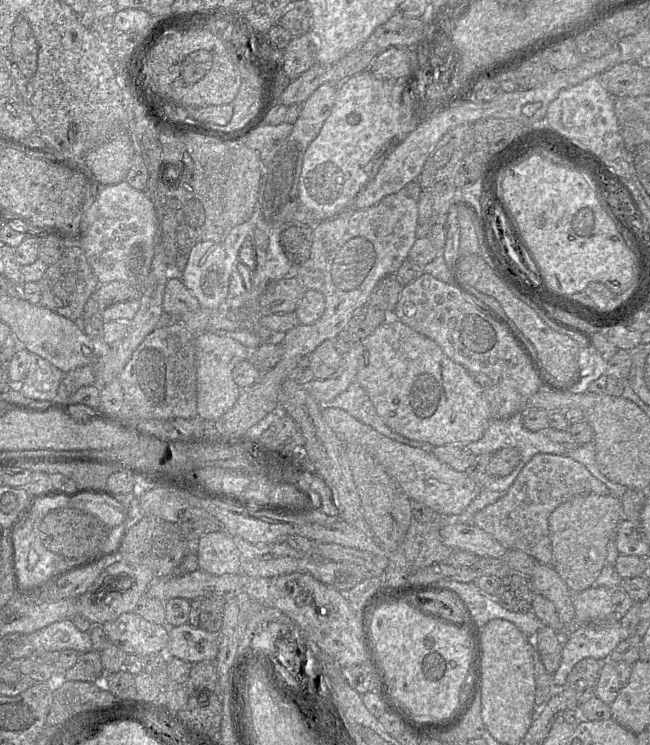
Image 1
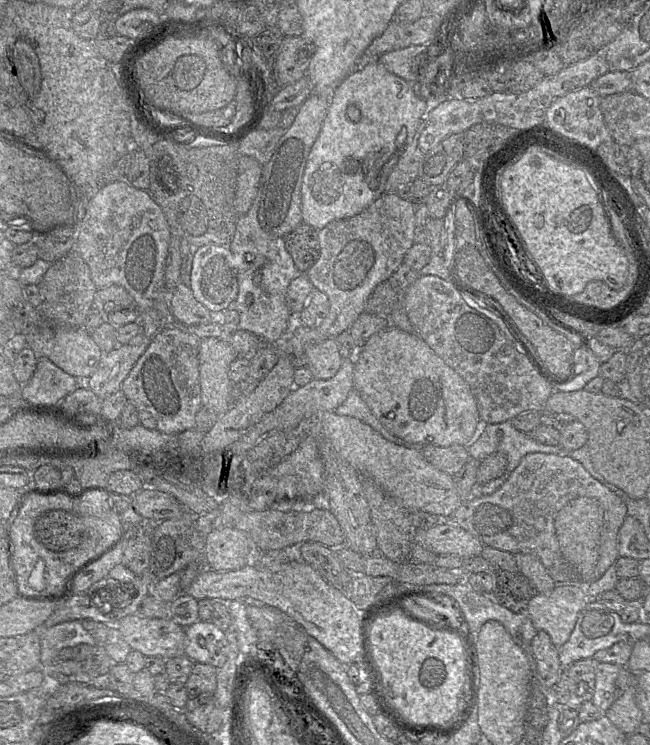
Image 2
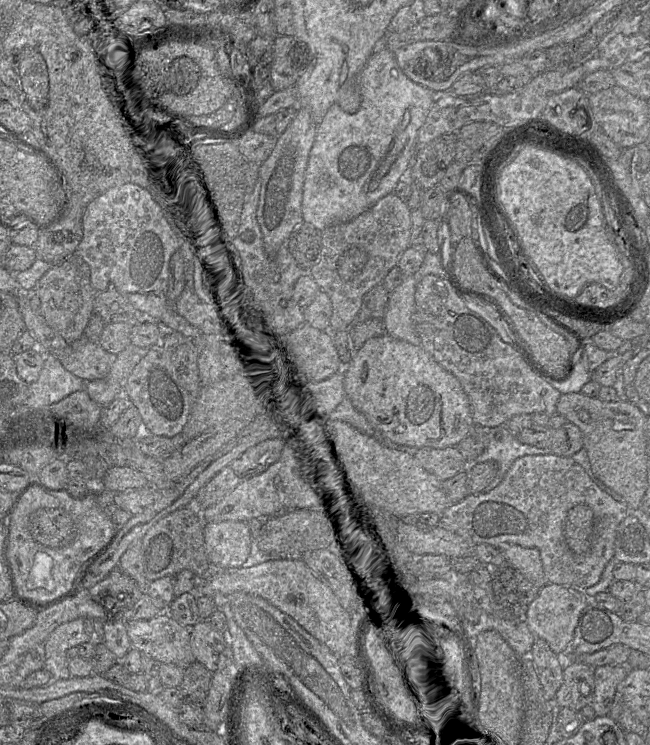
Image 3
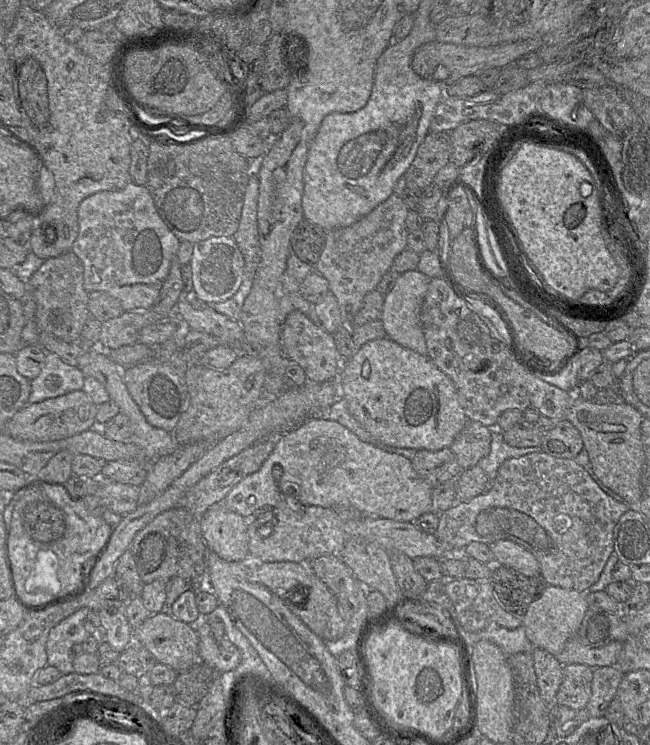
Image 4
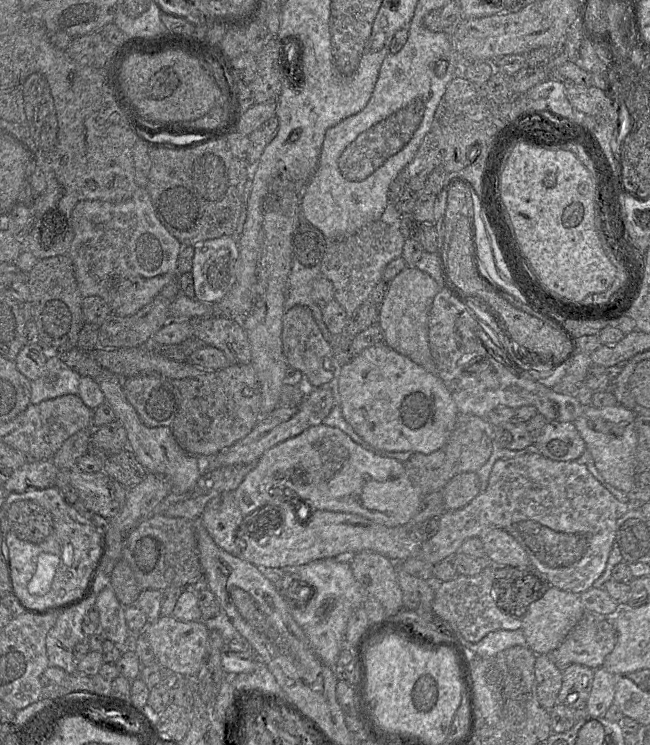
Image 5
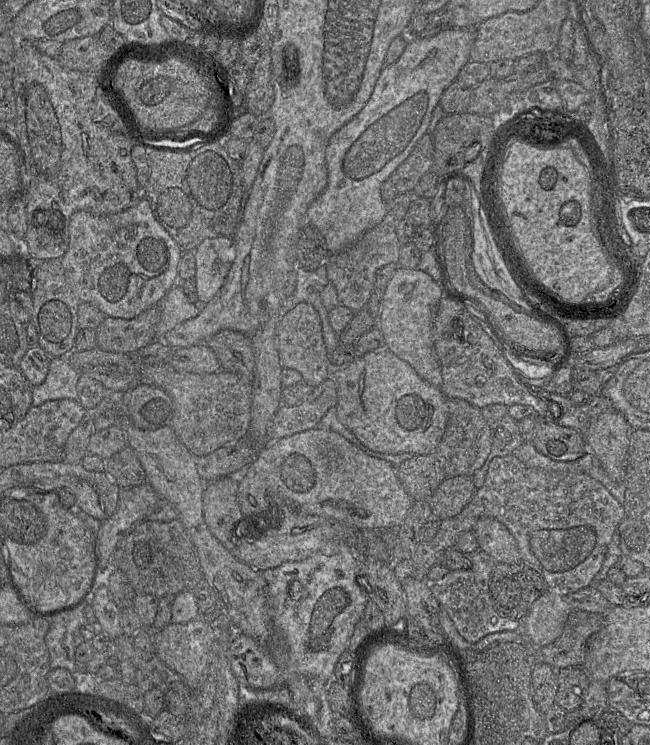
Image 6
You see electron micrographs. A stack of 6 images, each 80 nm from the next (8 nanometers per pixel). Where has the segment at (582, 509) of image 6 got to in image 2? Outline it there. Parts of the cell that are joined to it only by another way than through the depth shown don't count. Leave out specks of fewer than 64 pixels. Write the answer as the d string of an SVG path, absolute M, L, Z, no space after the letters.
M529 453L525 455L519 465L515 468L515 470L511 473L509 478L505 481L505 483L494 493L490 495L473 495L470 498L463 500L463 503L450 515L448 519L441 519L441 520L448 520L450 522L453 522L457 524L458 526L462 527L464 530L468 531L470 534L472 534L474 537L476 537L484 546L490 546L495 549L507 551L513 554L517 553L528 553L535 555L538 557L538 559L541 561L541 563L544 565L544 567L547 569L549 575L554 580L554 582L557 584L581 584L581 576L577 569L568 562L564 556L561 553L559 542L556 536L555 527L554 527L554 518L557 512L562 509L569 501L578 498L578 497L588 497L588 498L594 498L600 502L600 504L603 507L604 510L604 524L601 532L600 537L600 545L599 545L599 556L598 561L595 567L594 571L594 580L597 580L601 578L601 576L605 573L605 571L615 563L617 558L619 557L618 554L618 533L619 529L622 526L624 519L627 515L627 506L626 501L622 499L621 497L615 495L610 489L608 489L606 486L601 484L599 481L594 479L587 470L583 467L583 465L572 459L568 454L546 454L546 453Z

